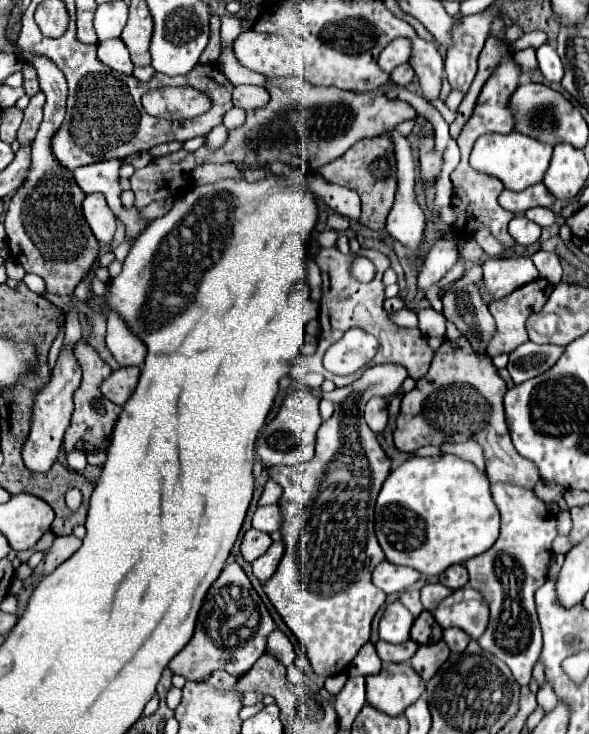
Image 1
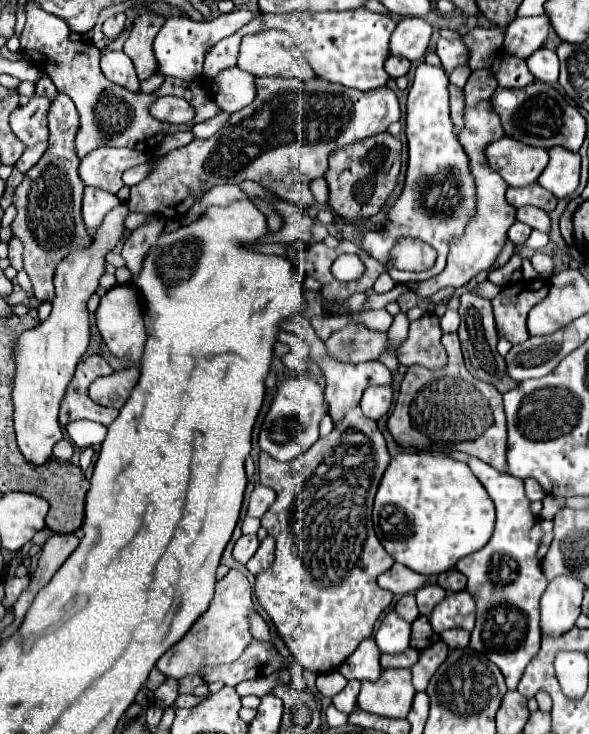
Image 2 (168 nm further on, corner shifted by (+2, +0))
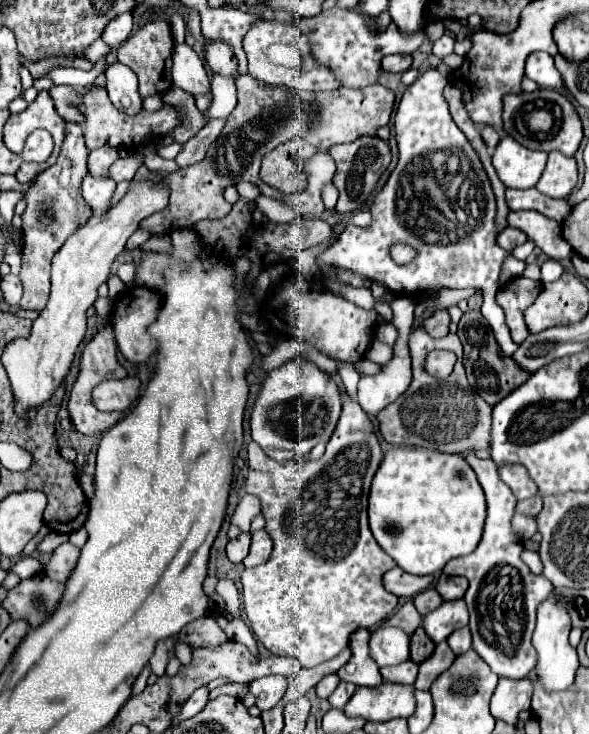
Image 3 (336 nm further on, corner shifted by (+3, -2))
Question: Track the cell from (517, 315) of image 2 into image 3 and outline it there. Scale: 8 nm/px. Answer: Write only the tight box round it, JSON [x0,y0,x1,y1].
[497,276,543,344]

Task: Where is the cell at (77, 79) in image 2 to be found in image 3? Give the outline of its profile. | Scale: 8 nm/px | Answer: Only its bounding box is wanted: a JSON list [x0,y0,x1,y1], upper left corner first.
[79,86,181,150]

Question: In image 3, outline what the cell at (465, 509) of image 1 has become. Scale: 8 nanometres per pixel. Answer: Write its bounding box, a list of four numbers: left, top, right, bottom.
[369,448,487,574]

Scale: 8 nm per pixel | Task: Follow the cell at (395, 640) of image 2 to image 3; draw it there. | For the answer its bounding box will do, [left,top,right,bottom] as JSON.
[369,626,409,666]

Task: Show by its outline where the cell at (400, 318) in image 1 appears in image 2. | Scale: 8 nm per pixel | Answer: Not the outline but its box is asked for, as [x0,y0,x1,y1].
[356,308,392,332]

